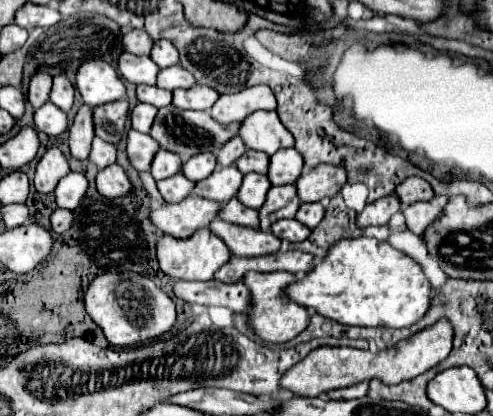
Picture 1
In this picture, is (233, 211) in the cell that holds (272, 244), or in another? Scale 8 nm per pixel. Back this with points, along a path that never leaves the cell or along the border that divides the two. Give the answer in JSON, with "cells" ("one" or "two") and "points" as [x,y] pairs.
{"cells":"two","points":[[217,217],[220,220],[225,220],[226,222],[231,222],[232,224],[239,224],[240,226],[259,228]]}

